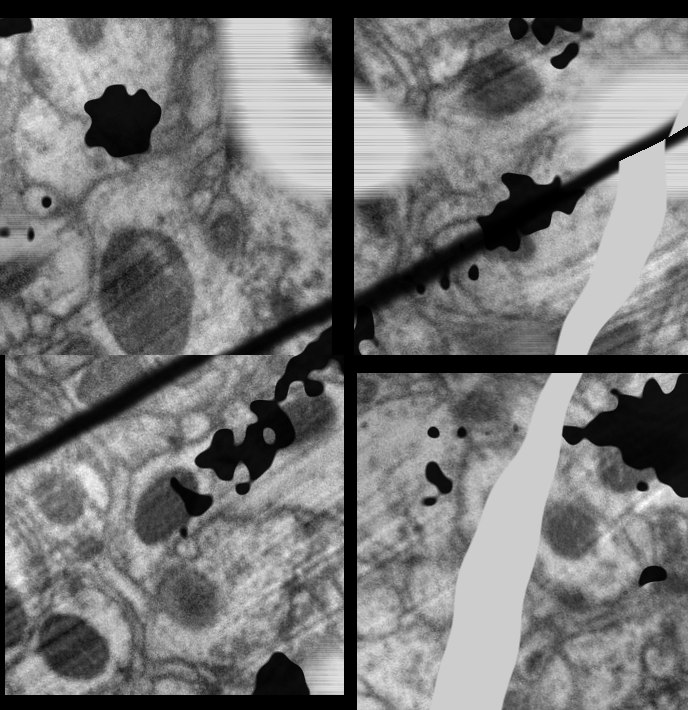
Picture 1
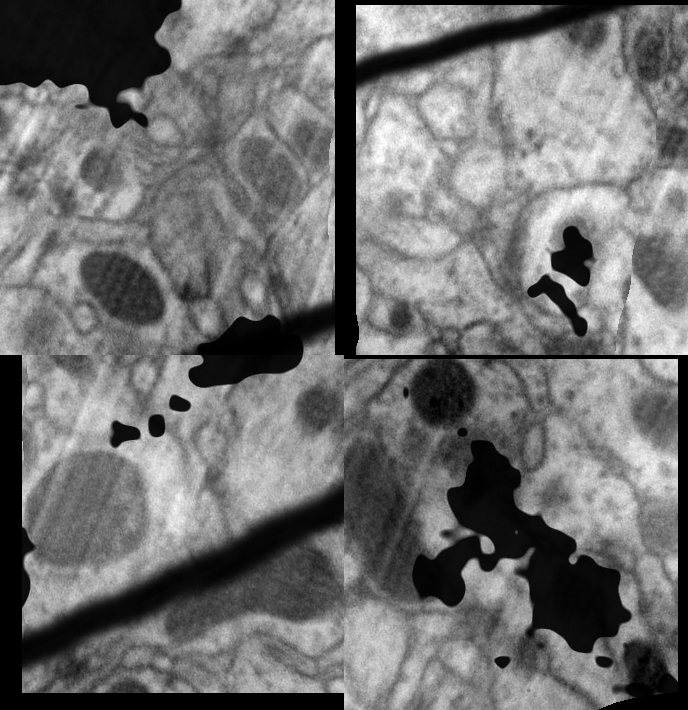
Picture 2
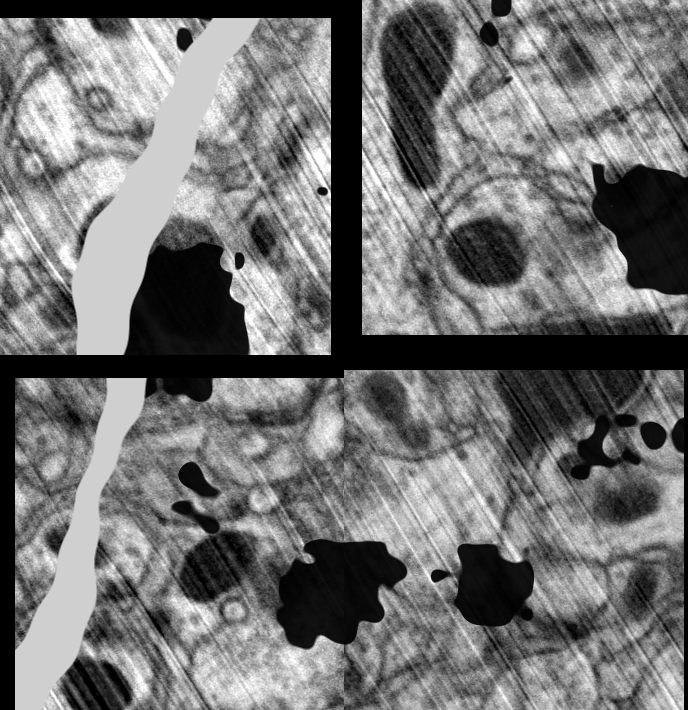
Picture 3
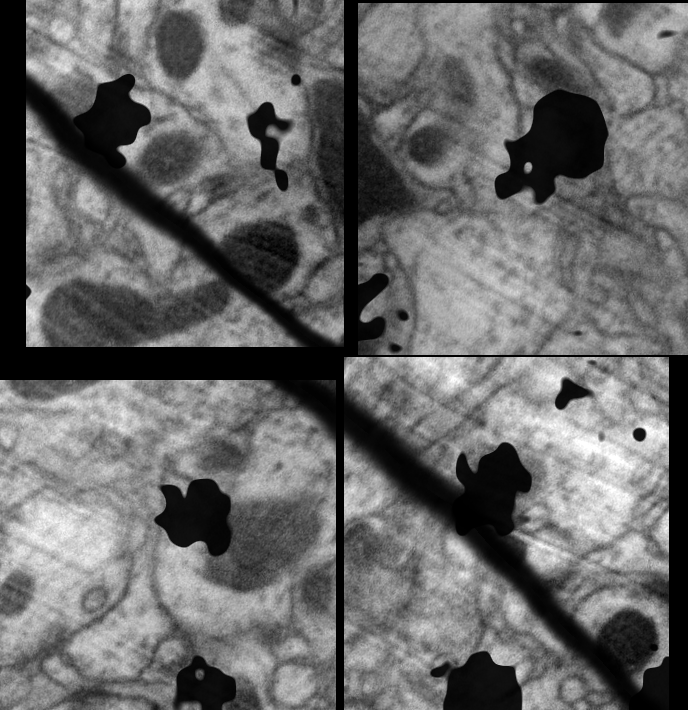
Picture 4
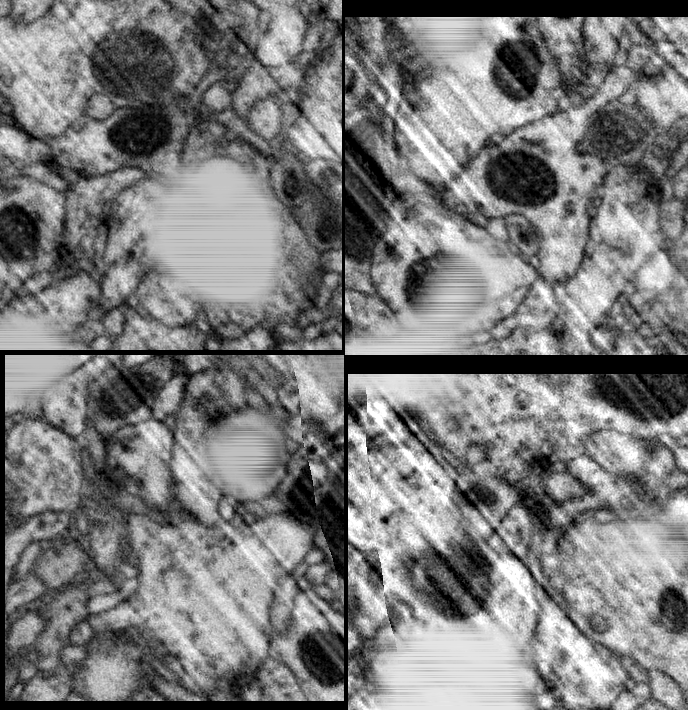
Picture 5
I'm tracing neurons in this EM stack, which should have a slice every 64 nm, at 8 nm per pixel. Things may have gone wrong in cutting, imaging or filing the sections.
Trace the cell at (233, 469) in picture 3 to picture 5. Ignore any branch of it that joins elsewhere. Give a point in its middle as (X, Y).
(258, 83)

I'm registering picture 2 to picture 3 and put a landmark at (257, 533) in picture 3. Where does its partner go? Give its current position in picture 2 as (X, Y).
(167, 318)

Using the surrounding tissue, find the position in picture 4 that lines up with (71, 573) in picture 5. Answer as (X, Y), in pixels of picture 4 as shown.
(623, 260)

